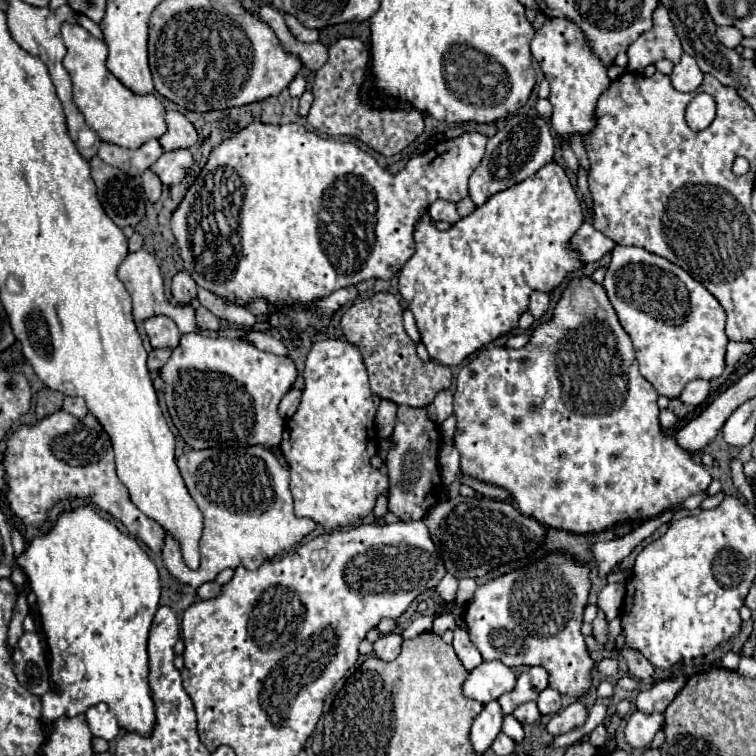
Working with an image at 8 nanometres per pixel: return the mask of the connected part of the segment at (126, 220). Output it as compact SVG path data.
M98 156L90 160L90 168L100 204L112 222L120 228L136 226L146 214L146 196L138 180L114 166L104 164Z

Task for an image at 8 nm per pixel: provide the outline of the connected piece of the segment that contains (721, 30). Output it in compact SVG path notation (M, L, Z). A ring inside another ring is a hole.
M718 26L716 36L726 48L738 48L740 40L742 40L742 34L736 26Z

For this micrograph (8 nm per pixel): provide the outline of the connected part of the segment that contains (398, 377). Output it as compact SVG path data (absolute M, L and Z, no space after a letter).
M378 292L372 298L354 304L344 312L340 328L344 332L344 338L362 352L374 396L388 398L396 404L420 408L428 406L440 390L450 386L452 374L448 366L438 364L436 360L424 362L418 358L416 346L404 330L402 306L396 296L388 292Z

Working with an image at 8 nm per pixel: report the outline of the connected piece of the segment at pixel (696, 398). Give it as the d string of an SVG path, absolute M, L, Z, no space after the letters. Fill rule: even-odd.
M692 380L678 398L686 404L698 406L708 398L708 392L710 392L710 382L708 380Z

